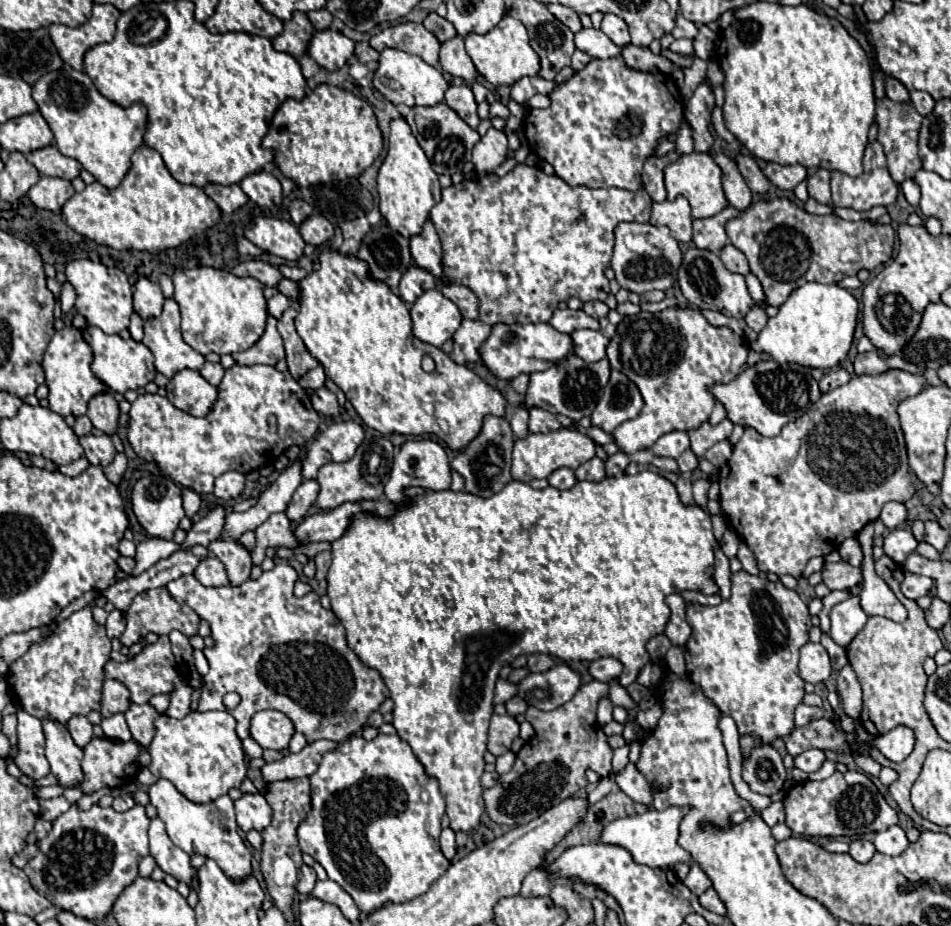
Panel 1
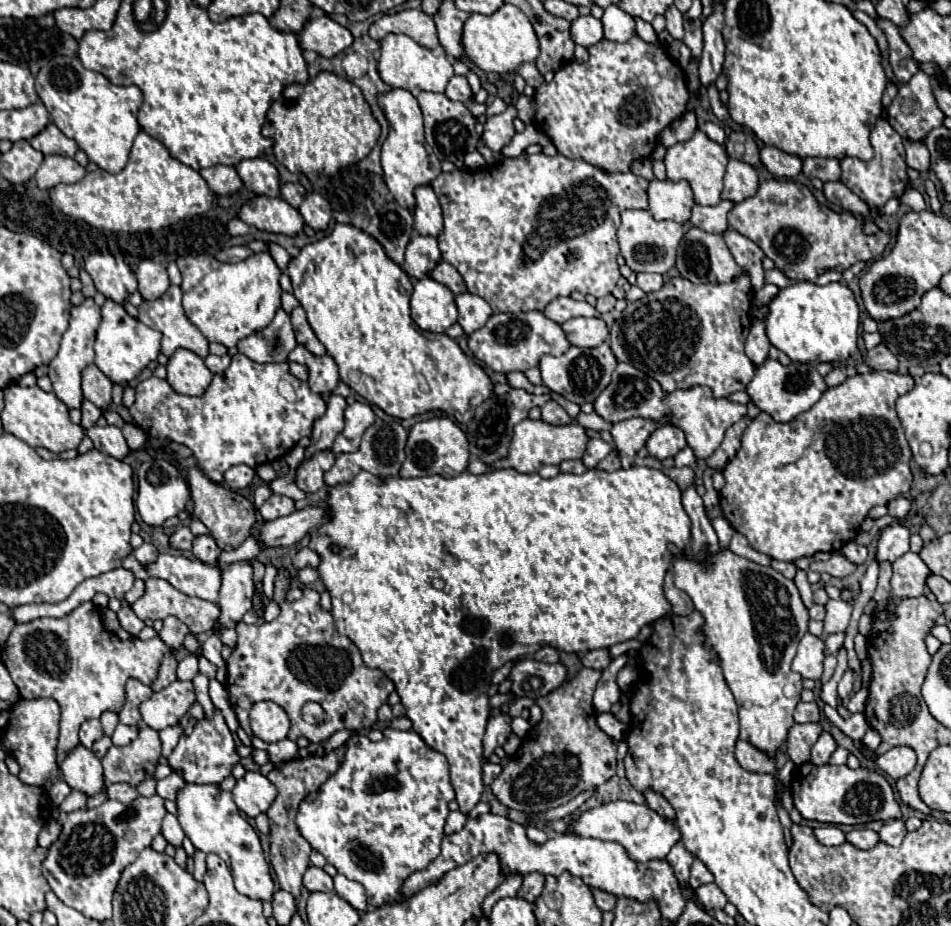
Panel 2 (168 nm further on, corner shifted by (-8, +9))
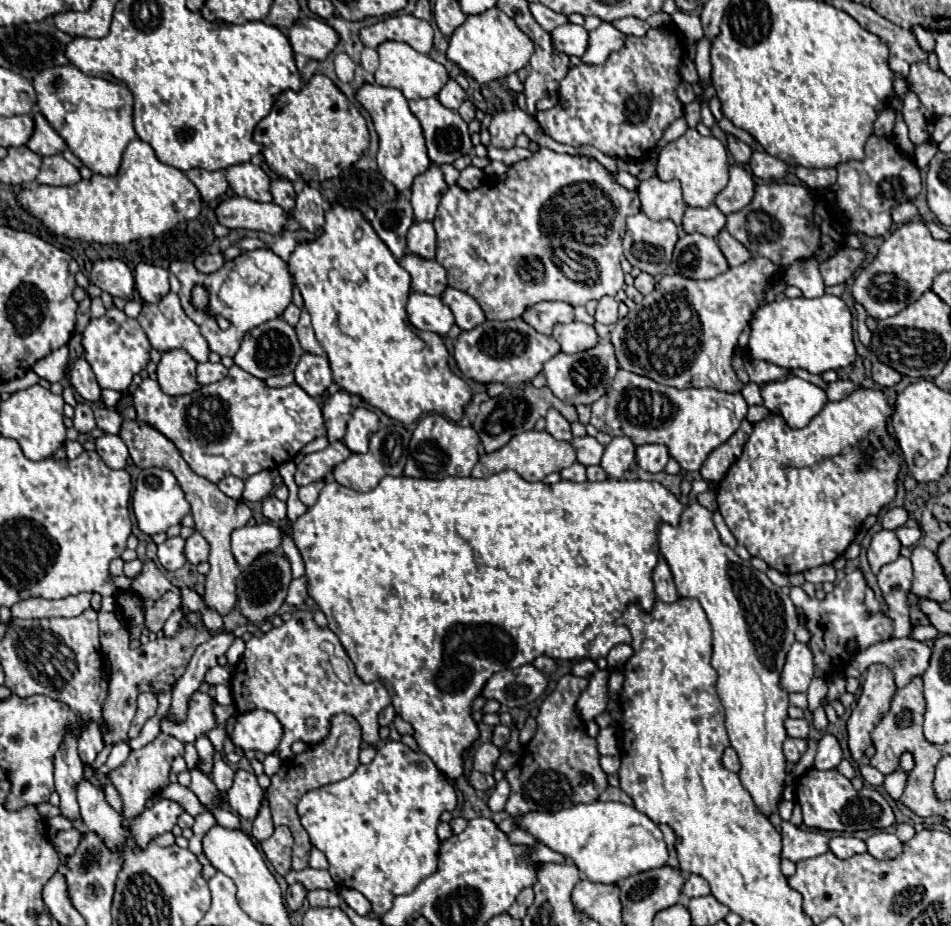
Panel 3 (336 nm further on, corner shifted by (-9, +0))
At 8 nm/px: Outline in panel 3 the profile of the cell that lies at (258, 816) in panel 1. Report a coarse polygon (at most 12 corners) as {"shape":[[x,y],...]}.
{"shape":[[238,770],[226,792],[238,816],[254,820],[264,790],[256,774]]}

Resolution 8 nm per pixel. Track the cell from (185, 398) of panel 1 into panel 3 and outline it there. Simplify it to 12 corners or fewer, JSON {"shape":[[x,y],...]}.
{"shape":[[184,350],[162,352],[156,368],[170,396],[198,388],[196,362]]}

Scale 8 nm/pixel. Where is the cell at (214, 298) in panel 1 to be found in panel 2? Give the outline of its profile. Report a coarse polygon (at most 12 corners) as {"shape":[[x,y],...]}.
{"shape":[[269,253],[177,259],[185,315],[235,347],[281,305]]}

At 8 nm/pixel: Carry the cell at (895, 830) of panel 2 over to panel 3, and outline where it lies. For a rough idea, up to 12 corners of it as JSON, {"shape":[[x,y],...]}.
{"shape":[[878,832],[866,840],[876,860],[892,860],[902,842],[892,832]]}

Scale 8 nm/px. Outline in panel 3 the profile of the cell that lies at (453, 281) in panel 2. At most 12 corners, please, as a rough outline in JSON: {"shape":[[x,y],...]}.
{"shape":[[408,252],[398,262],[414,292],[440,296],[448,284],[436,260]]}

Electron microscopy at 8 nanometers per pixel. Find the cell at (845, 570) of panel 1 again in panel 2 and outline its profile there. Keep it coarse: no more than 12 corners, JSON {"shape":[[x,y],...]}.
{"shape":[[833,551],[829,561],[811,563],[809,569],[847,577],[857,569],[843,553]]}

